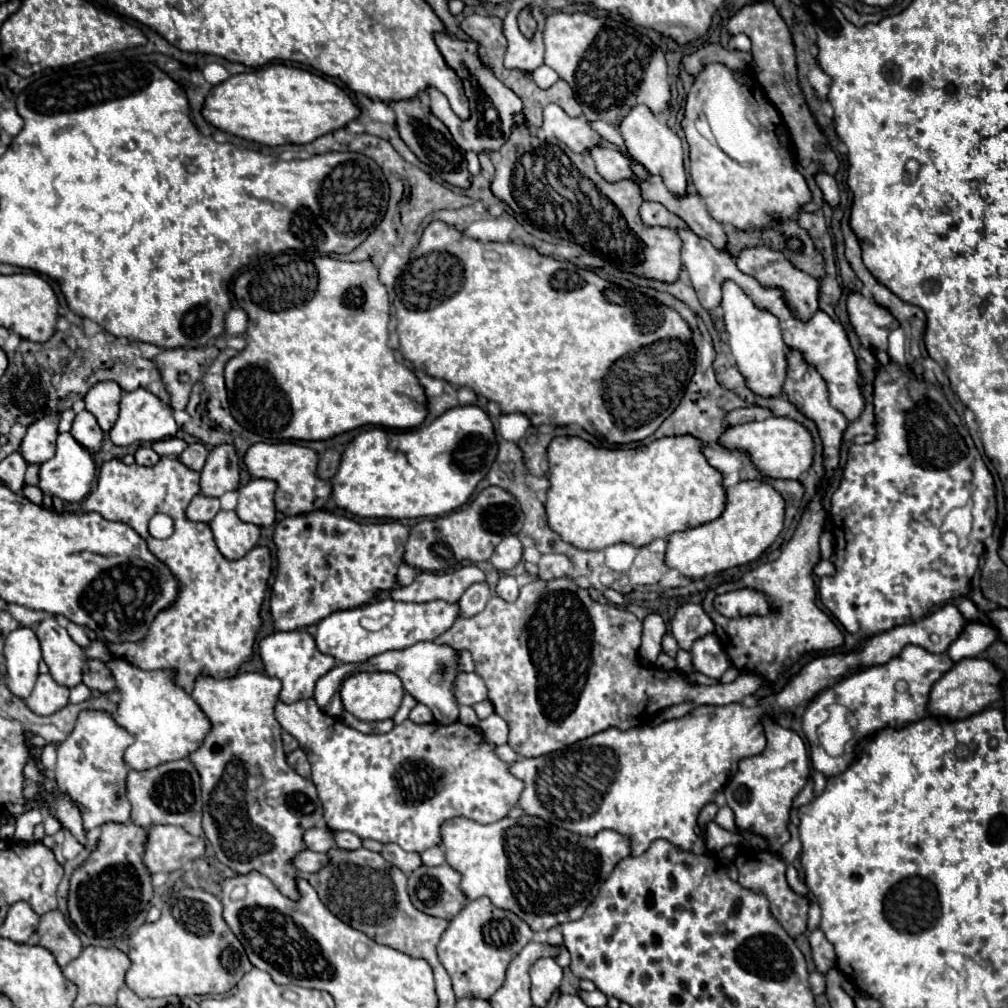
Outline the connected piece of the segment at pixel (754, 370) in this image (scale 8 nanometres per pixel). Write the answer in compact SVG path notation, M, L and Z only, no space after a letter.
M730 280L724 282L722 292L724 292L722 310L724 310L728 344L730 344L730 352L736 358L740 374L744 376L744 380L748 380L748 388L752 388L756 396L762 396L762 398L780 396L784 380L786 380L788 362L786 362L786 352L784 352L786 344L782 342L778 318L772 316L770 312L758 310L754 302L744 294L744 290L740 290Z

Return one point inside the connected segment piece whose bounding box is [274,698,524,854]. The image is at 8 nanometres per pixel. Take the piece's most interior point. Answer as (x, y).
(399, 787)

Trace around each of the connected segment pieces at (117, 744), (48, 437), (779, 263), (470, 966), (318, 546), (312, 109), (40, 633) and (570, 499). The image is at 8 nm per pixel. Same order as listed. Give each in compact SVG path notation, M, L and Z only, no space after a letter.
M84 710L78 716L72 734L58 746L58 762L54 770L56 790L66 792L82 814L84 830L92 830L106 822L130 822L130 802L126 798L126 764L124 750L134 736L120 728L106 712Z
M54 414L36 420L36 424L28 428L26 436L20 442L20 454L24 456L26 464L42 464L50 460L56 452L56 436L58 424Z
M766 246L746 248L736 258L736 266L740 268L740 272L748 272L748 276L756 276L756 280L760 280L760 284L764 284L764 288L780 288L780 292L784 292L784 300L788 300L788 308L792 308L792 312L796 312L796 316L800 316L800 320L808 320L808 316L812 316L812 312L818 312L820 282L816 278L808 276L806 272L796 270L784 254L774 252Z
M476 898L470 900L452 920L450 926L446 928L446 932L442 934L440 942L438 942L438 958L442 962L442 966L446 968L446 972L452 978L452 988L456 998L482 998L488 1000L502 984L504 984L504 974L506 968L510 964L510 960L532 940L534 930L520 920L514 912L504 912L496 906L490 904L488 898Z
M324 510L280 520L274 528L278 574L270 594L274 630L300 630L318 624L336 610L368 604L376 590L394 588L406 540L408 528L400 522L358 524Z
M268 64L254 72L226 78L208 92L202 106L204 120L218 130L264 146L308 144L318 136L344 128L358 114L358 108L342 88L320 74L284 64Z
M48 616L38 624L36 636L42 646L44 662L50 668L50 676L66 688L78 686L82 682L84 650L68 636L66 628L62 628L54 616Z
M558 436L548 444L548 496L544 502L546 508L546 516L548 516L548 526L568 544L580 548L580 550L604 550L612 544L618 542L626 542L632 544L636 548L650 544L656 538L668 538L672 532L680 532L680 530L688 530L688 528L696 528L702 526L706 522L716 520L726 506L726 492L722 488L722 474L712 468L706 458L702 456L702 442L696 440L694 436L670 436L670 438L660 438L650 442L644 448L596 448L590 442L582 440L582 438L568 438L568 436Z

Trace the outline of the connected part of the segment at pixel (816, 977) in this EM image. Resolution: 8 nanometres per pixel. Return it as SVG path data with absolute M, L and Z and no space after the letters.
M812 972L810 978L808 978L808 986L814 994L824 994L826 992L826 982L824 982L824 976L820 972Z

